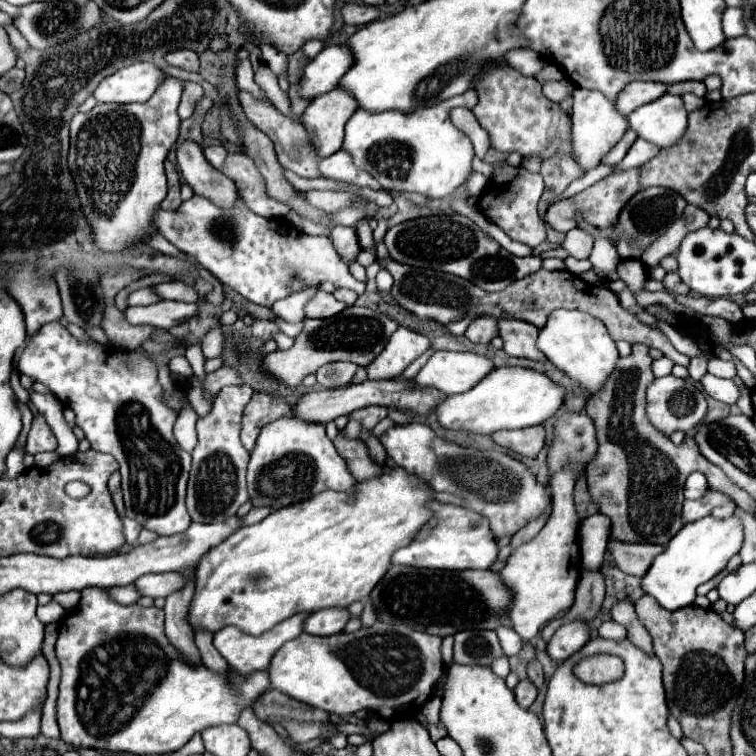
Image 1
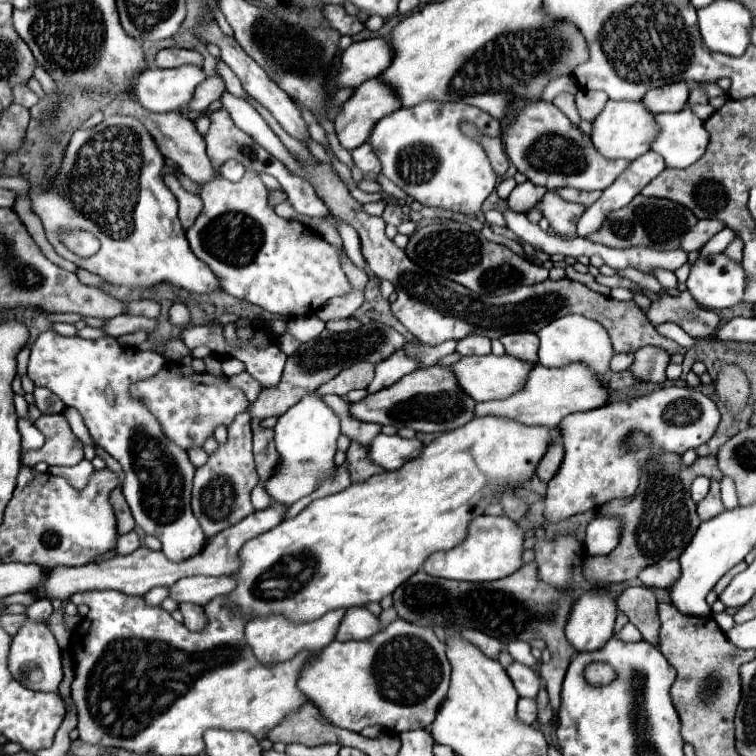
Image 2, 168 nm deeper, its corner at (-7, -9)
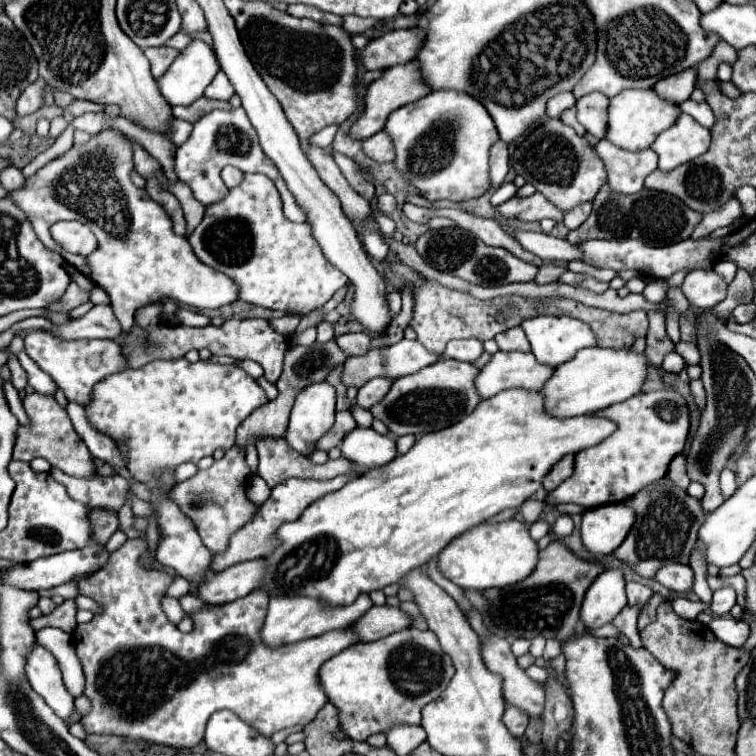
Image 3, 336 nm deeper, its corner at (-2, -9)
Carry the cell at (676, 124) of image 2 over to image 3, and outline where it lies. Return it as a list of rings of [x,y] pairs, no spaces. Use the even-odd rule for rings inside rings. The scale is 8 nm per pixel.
[[[681,114],[677,122],[659,134],[651,148],[659,156],[661,170],[675,170],[677,166],[701,156],[711,144],[711,132],[697,124],[687,114]]]

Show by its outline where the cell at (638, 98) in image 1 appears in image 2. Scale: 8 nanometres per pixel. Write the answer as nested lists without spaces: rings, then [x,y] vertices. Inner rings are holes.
[[[678,82],[678,84],[670,84],[670,86],[662,86],[658,90],[646,92],[646,96],[642,98],[642,104],[652,114],[674,112],[674,110],[682,110],[686,106],[688,94],[690,94],[688,84],[686,82]]]

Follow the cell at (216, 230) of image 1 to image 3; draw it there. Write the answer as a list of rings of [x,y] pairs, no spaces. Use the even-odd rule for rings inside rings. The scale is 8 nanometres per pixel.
[[[245,174],[243,182],[231,190],[231,194],[205,210],[205,216],[197,230],[189,236],[189,244],[195,256],[233,278],[239,286],[239,300],[245,300],[255,306],[263,306],[269,310],[283,310],[289,314],[305,316],[313,310],[325,306],[325,302],[347,284],[345,274],[341,274],[333,264],[329,264],[311,234],[311,226],[307,222],[295,224],[283,216],[281,196],[275,184],[265,178],[265,174]]]

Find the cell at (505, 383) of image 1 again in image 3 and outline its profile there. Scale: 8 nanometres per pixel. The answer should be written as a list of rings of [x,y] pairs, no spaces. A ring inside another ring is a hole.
[[[583,348],[573,360],[557,366],[553,378],[541,388],[541,394],[545,394],[545,408],[549,414],[565,418],[593,414],[613,404],[625,402],[641,392],[647,378],[647,366],[649,360],[645,354],[639,354],[633,348]]]

